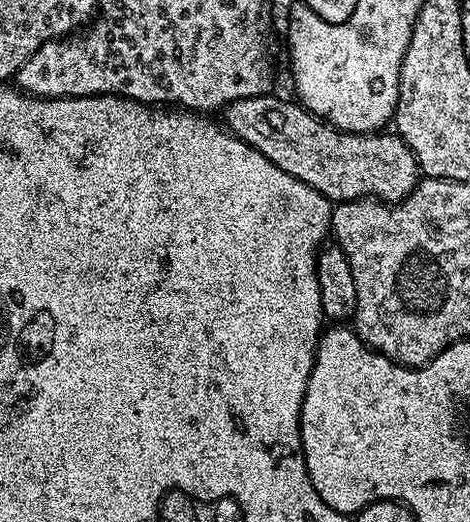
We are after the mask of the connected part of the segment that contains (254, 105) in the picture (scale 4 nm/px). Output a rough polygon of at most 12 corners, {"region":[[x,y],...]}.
{"region":[[275,93],[222,122],[333,203],[400,203],[422,171],[395,132],[349,134]]}

